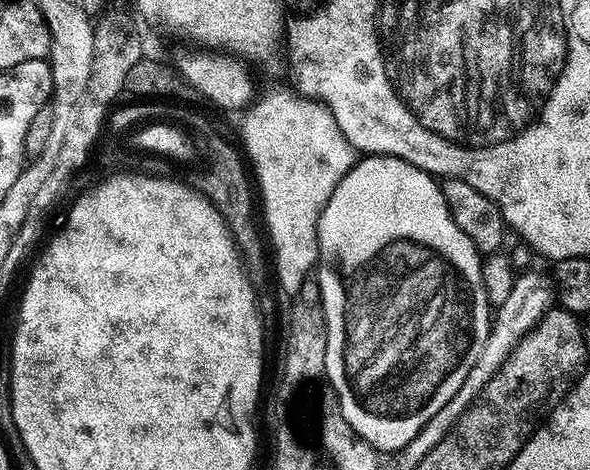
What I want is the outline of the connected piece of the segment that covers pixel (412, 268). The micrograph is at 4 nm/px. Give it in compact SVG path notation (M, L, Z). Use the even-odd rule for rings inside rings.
M369 155L361 158L342 177L342 181L334 189L330 201L325 205L316 226L316 245L318 248L318 282L322 293L322 307L326 317L326 369L327 382L336 391L342 413L346 421L354 429L359 439L364 439L377 452L395 453L401 451L406 444L414 441L418 429L458 393L462 381L466 381L466 373L478 361L478 353L482 353L482 345L486 345L490 326L490 304L486 297L486 289L482 285L482 256L476 250L474 241L458 229L450 209L446 205L441 184L428 172L410 165L393 155Z

